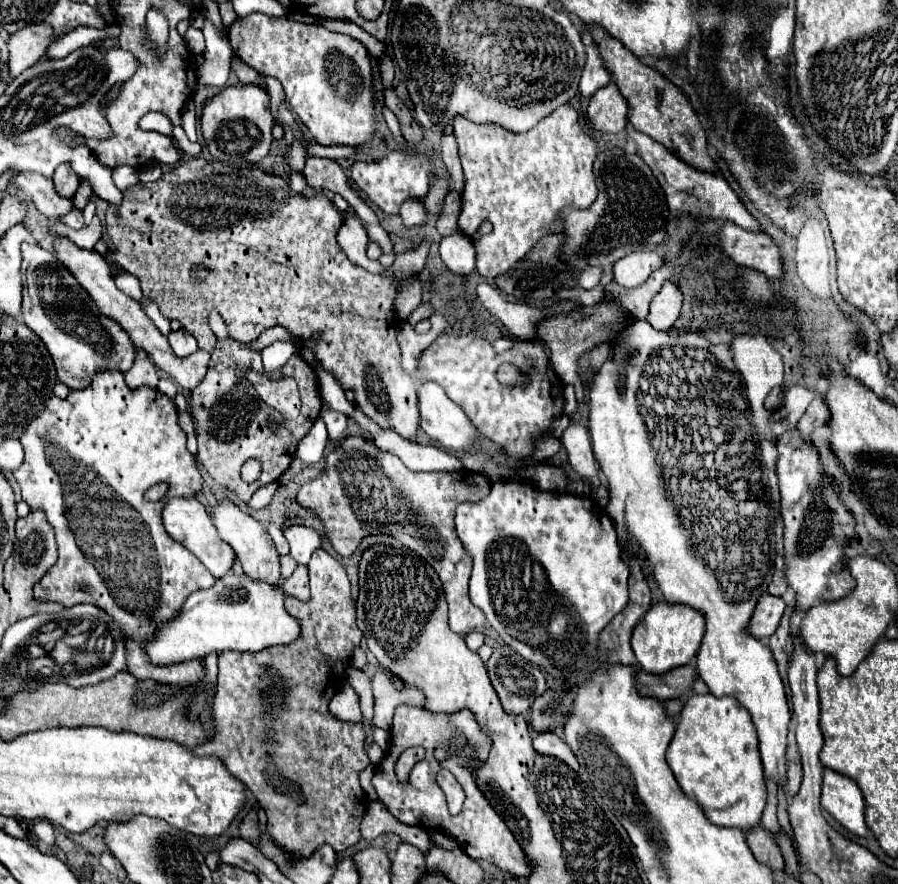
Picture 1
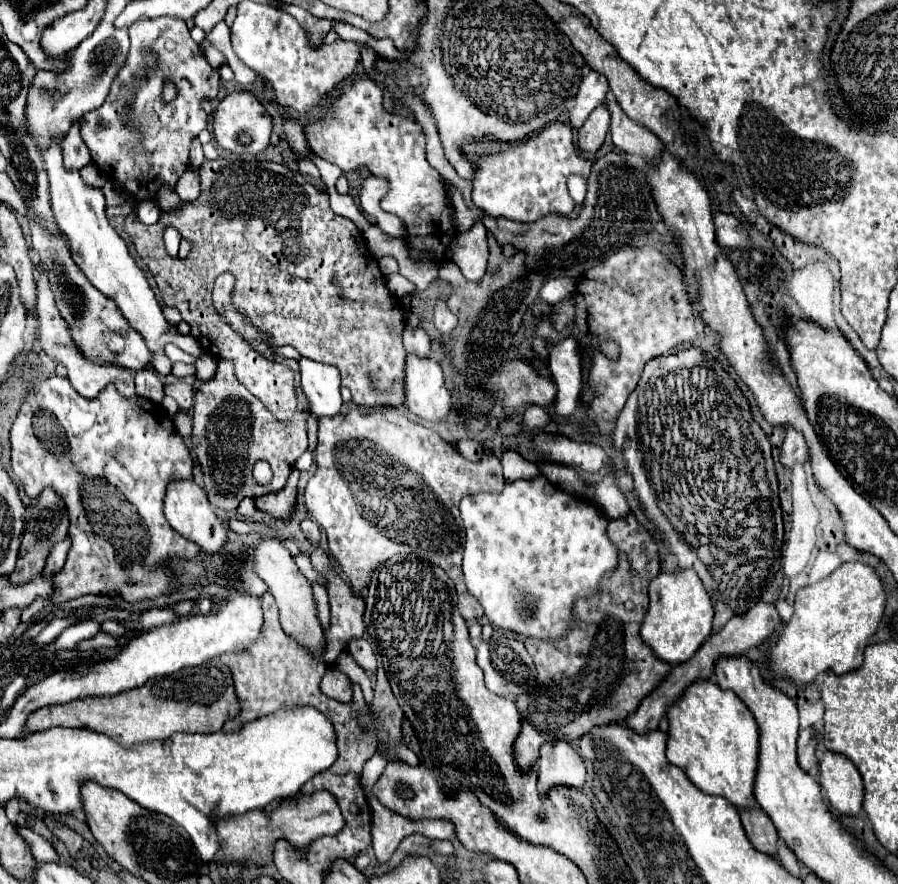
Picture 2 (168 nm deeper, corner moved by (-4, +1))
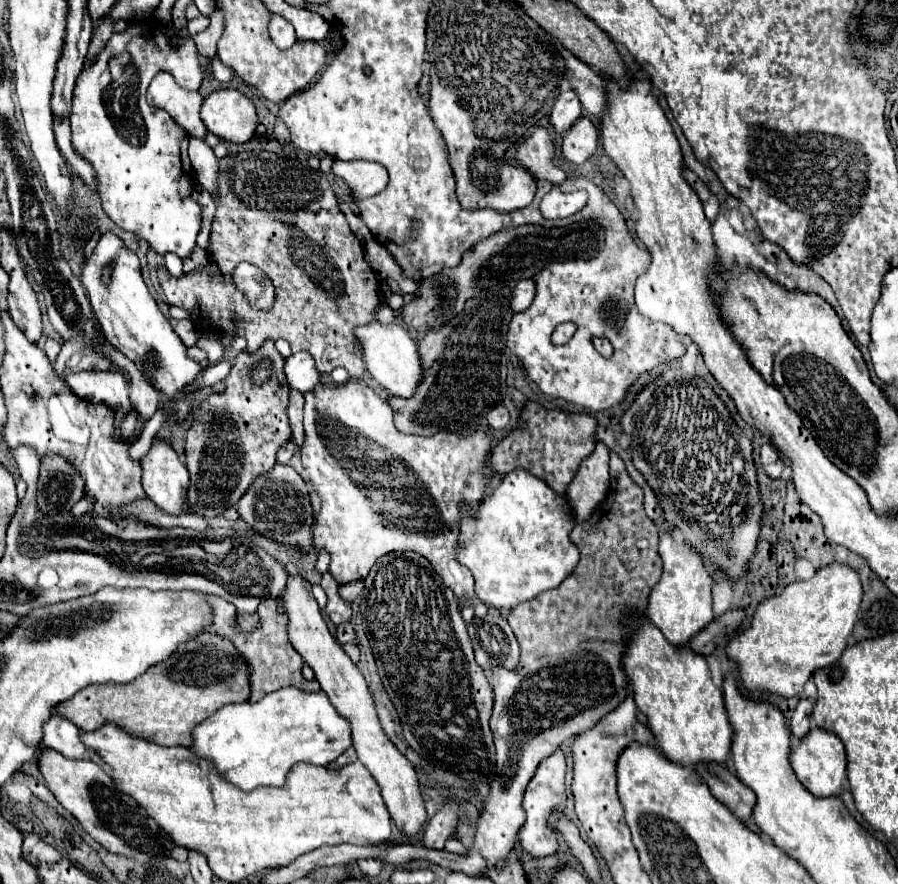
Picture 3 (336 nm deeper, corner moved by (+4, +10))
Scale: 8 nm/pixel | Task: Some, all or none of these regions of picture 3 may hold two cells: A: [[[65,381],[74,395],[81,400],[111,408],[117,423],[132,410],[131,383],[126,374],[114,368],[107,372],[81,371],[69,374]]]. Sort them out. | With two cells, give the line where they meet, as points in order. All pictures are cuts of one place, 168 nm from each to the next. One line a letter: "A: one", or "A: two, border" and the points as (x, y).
A: one

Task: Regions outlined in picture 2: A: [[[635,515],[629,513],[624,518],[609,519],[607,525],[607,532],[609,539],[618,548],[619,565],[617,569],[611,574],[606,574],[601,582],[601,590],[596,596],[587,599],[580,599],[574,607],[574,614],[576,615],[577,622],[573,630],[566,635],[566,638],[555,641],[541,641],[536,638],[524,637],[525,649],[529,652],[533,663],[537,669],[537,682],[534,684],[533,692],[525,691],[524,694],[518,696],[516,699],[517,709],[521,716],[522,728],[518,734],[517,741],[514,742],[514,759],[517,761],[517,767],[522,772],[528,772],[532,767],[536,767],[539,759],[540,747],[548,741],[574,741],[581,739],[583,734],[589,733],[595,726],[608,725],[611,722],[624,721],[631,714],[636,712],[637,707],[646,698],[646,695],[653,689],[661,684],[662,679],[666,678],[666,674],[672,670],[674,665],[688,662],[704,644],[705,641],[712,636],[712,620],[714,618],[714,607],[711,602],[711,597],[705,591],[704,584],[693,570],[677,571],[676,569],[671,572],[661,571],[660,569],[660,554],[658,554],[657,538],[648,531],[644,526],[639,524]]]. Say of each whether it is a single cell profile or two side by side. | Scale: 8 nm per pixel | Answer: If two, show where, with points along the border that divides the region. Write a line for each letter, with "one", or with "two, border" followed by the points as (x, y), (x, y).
A: two, border (661, 572), (648, 584), (648, 608), (639, 628), (639, 636), (656, 657), (672, 666)

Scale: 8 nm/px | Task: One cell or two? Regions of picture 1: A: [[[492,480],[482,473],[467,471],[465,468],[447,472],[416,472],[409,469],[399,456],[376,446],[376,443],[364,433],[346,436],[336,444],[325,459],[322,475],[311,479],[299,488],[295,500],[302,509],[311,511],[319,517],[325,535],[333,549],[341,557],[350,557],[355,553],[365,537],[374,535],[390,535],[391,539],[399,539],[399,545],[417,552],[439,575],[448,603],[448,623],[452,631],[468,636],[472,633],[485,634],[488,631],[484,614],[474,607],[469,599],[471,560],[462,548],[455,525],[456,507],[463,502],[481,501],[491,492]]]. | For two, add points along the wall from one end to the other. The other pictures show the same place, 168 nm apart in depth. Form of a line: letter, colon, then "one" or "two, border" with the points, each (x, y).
A: one

